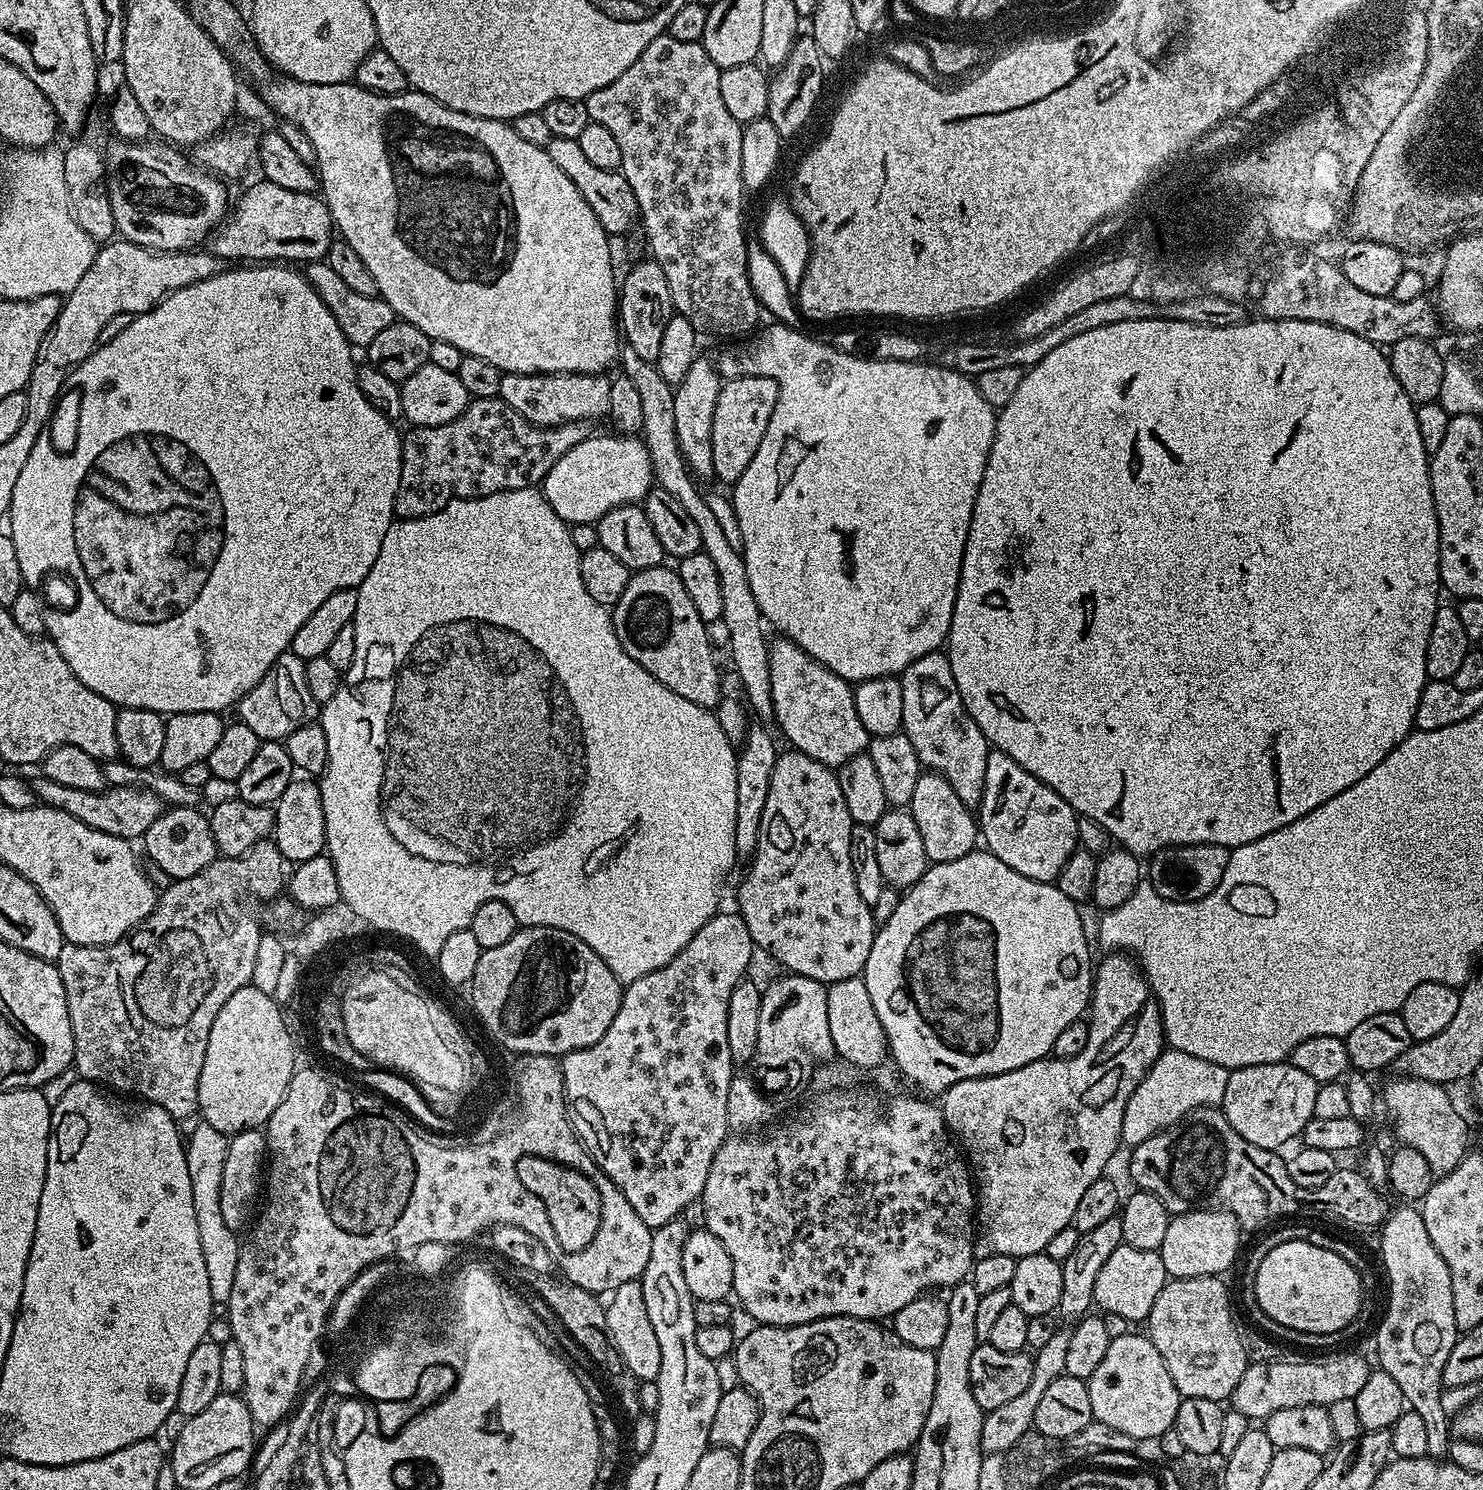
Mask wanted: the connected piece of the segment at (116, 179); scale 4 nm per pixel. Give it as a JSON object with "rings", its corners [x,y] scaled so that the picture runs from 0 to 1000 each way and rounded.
{"rings":[[[78,96],[71,99],[71,120],[79,156],[103,169],[134,167],[154,144],[154,124],[113,96]]]}

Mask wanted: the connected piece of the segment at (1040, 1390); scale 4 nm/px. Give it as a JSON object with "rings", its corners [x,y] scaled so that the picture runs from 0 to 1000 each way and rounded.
{"rings":[[[714,891],[711,897],[708,898],[705,903],[699,906],[699,909],[697,911],[697,921],[695,922],[694,930],[689,933],[683,940],[678,941],[678,943],[673,944],[664,950],[661,966],[661,972],[664,975],[670,977],[679,975],[691,962],[695,960],[701,939],[703,938],[704,934],[711,928],[711,926],[718,923],[719,904],[722,894],[721,891]]]}

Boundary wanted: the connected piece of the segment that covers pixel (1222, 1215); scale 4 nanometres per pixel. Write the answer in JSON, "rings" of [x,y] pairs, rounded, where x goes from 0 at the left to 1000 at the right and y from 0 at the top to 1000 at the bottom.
{"rings":[[[806,811],[804,813],[791,815],[786,823],[786,831],[784,831],[784,836],[781,838],[784,850],[786,850],[788,857],[794,859],[808,856],[823,856],[833,847],[833,842],[836,840],[836,829],[837,825],[832,815],[821,811]]]}

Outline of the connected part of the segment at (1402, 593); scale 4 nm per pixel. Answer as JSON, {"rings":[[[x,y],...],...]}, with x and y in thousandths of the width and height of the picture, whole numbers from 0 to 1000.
{"rings":[[[782,213],[754,216],[751,219],[732,221],[732,224],[727,224],[727,227],[722,227],[722,230],[708,235],[700,246],[690,250],[684,267],[674,274],[668,307],[665,307],[665,315],[657,337],[654,358],[651,361],[638,440],[641,450],[643,450],[643,458],[646,458],[646,466],[649,466],[654,482],[659,485],[659,490],[662,490],[671,504],[681,506],[689,517],[697,519],[697,522],[717,536],[726,544],[726,548],[740,552],[740,554],[746,556],[755,568],[769,576],[776,575],[777,572],[783,572],[792,566],[821,566],[829,570],[840,568],[840,565],[846,565],[878,549],[878,546],[883,546],[883,544],[891,541],[891,538],[897,538],[900,533],[905,533],[905,530],[921,522],[921,519],[924,519],[924,517],[927,517],[927,514],[929,514],[929,511],[932,511],[932,509],[935,509],[935,506],[937,506],[937,503],[940,503],[940,501],[953,491],[956,468],[959,468],[959,463],[964,457],[962,434],[964,431],[967,412],[972,405],[971,356],[963,317],[964,305],[959,299],[959,293],[956,291],[955,272],[941,254],[937,240],[931,232],[921,230],[921,227],[910,224],[910,221],[891,216],[846,214],[821,220]]]}

